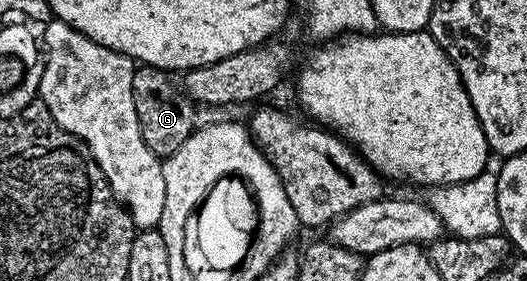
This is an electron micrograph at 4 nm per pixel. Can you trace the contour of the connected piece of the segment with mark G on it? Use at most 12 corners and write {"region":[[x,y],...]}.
{"region":[[136,67],[141,138],[166,158],[195,133],[196,105],[161,68]]}

